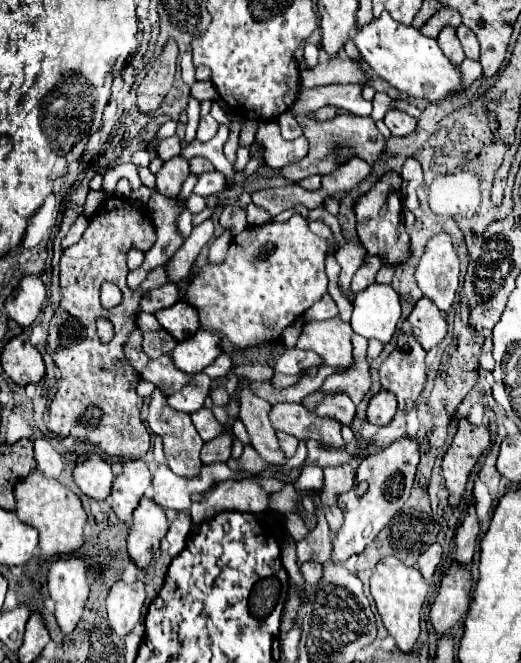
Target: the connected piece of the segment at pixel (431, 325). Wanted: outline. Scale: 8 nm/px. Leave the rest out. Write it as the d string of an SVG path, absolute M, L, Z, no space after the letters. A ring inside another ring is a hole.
M420 298L414 304L414 310L410 312L408 320L412 324L414 338L422 344L424 350L438 346L446 334L446 318L428 298Z

